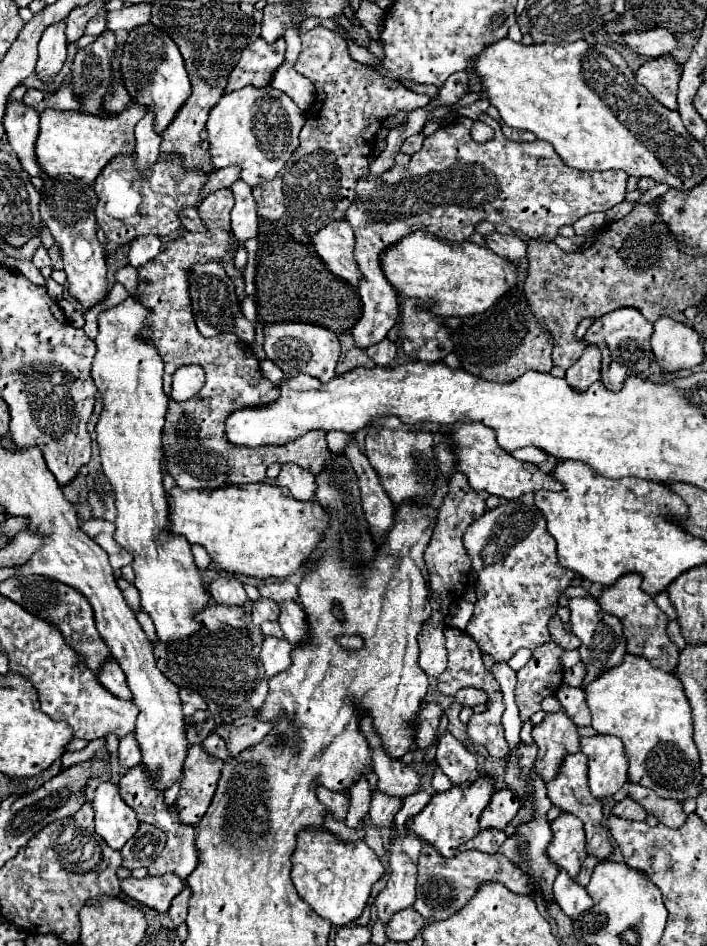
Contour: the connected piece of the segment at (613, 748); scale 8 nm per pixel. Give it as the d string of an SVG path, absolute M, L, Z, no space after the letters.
M581 737L581 753L589 759L589 789L597 799L611 797L627 783L627 757L619 737Z

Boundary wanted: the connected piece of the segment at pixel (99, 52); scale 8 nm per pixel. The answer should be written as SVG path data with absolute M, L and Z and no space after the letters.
M105 31L95 43L77 51L71 67L71 85L73 93L77 93L81 111L89 111L91 115L105 117L99 103L109 91L109 83L113 83L111 61L115 55L115 35L113 31Z

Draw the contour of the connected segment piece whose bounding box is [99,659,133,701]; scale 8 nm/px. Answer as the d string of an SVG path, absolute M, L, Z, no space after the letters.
M107 661L101 669L101 675L99 675L99 683L111 691L117 699L125 699L125 701L131 701L133 699L133 693L129 691L127 683L125 683L125 673L121 671L119 663L117 661Z

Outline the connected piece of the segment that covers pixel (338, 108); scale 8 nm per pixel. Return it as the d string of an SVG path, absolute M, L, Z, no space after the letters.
M317 27L301 33L301 41L303 49L295 71L315 85L315 103L307 109L307 125L301 131L297 151L287 159L273 181L265 181L261 187L253 189L253 197L259 219L271 223L279 221L285 227L299 225L311 235L333 221L345 219L345 211L357 195L355 183L361 177L369 177L367 155L375 147L375 135L381 123L397 111L427 107L431 99L353 61L347 53L345 39L333 35L329 29Z

